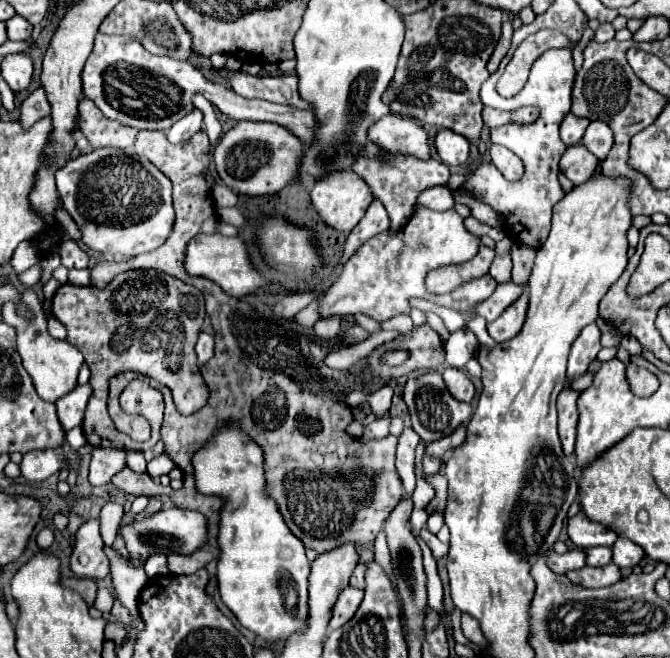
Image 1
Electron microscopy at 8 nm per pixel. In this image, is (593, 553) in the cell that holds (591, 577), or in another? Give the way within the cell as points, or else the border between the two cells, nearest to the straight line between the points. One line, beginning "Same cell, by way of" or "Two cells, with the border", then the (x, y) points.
Two cells, with the border (586, 564), (595, 567), (604, 567), (610, 564), (611, 561), (613, 561)

